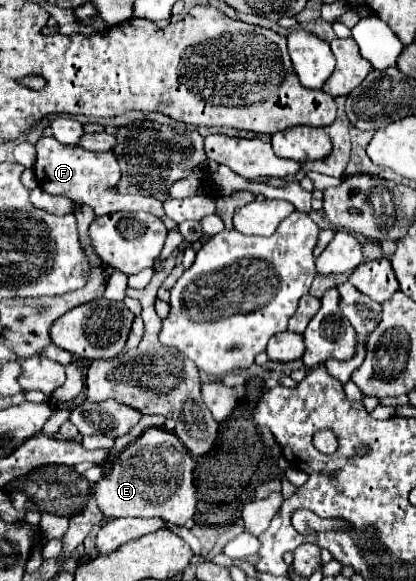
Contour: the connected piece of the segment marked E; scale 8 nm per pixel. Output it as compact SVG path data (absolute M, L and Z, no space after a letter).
M149 428L111 462L111 470L95 484L95 500L103 518L159 516L175 526L183 526L197 508L193 472L195 460L173 432Z

